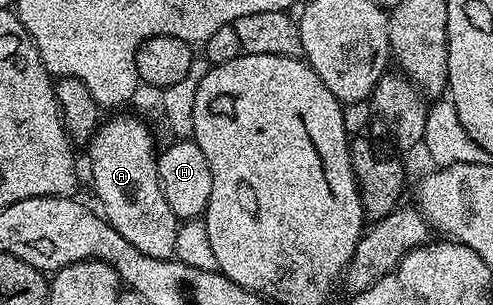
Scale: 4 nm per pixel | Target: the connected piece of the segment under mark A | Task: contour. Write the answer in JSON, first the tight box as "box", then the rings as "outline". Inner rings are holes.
{"box":[88,114,180,260],"outline":[[[114,114],[110,121],[99,123],[97,132],[94,133],[88,145],[90,151],[90,176],[94,179],[94,192],[98,195],[98,200],[102,203],[100,207],[101,215],[104,219],[116,229],[117,232],[124,238],[128,238],[128,242],[132,242],[132,246],[136,246],[136,250],[140,250],[140,254],[146,254],[148,258],[168,260],[174,256],[176,250],[176,238],[178,237],[178,230],[180,221],[176,214],[172,214],[172,210],[168,206],[168,200],[164,198],[162,187],[158,181],[158,153],[159,149],[154,148],[154,136],[150,133],[150,128],[142,120],[137,120],[134,116],[118,116],[122,114]]]}

